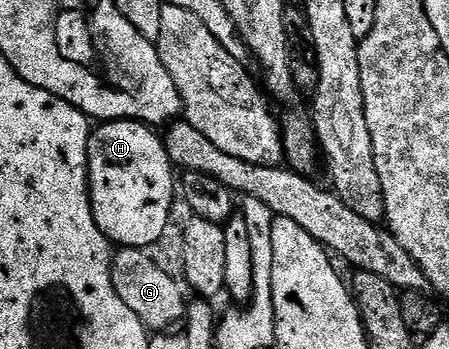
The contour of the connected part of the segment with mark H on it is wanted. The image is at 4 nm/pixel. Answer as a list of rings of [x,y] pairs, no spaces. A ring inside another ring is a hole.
[[[105,121],[91,130],[88,139],[88,194],[92,196],[94,219],[113,246],[148,251],[153,248],[151,245],[163,239],[168,229],[168,216],[172,213],[172,196],[178,193],[178,181],[172,178],[172,173],[173,163],[161,134],[155,128],[139,121]]]

